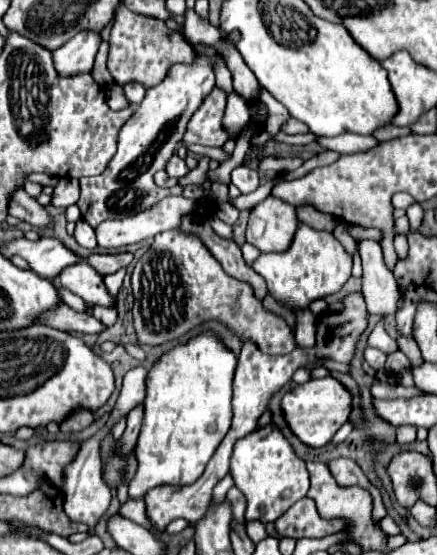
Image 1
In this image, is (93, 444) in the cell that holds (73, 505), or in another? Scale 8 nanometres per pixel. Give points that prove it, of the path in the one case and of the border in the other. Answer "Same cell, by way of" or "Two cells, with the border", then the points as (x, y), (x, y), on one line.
Same cell, by way of (89, 462)

